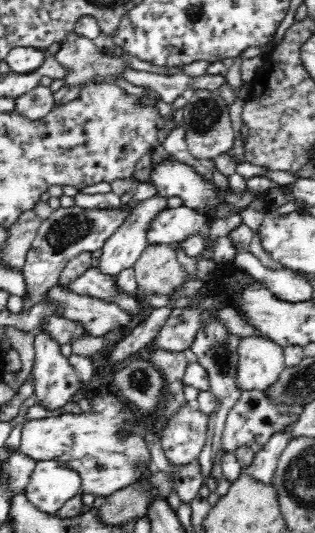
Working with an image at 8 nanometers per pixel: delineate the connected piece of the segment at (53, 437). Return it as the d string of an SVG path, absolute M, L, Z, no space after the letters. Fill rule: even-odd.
M107 392L96 394L92 400L92 406L92 411L82 412L82 415L65 413L52 417L42 417L41 419L30 419L22 427L19 452L30 461L34 461L34 463L54 462L78 473L81 478L81 494L106 497L114 493L114 491L118 491L118 489L135 483L138 475L140 475L136 470L138 463L150 463L148 449L146 449L141 437L134 434L134 437L130 437L128 441L119 441L115 434L118 428L129 429L125 425L128 418L140 418L142 420L144 415L142 416L142 411L138 411L133 406L122 404L116 398L116 395Z

